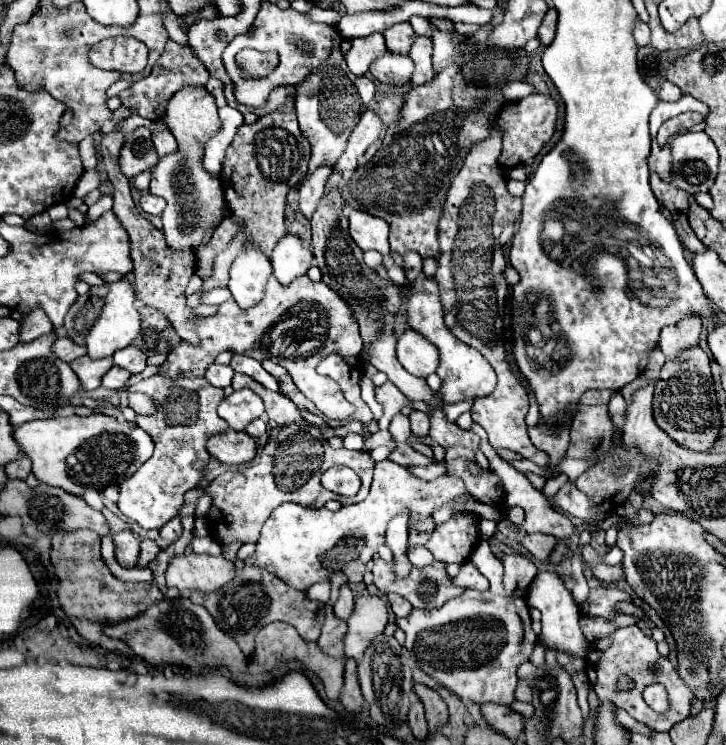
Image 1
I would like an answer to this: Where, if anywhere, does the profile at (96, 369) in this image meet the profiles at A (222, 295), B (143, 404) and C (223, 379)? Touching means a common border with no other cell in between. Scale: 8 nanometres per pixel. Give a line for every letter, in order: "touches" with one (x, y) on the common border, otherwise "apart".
A: apart
B: apart
C: apart

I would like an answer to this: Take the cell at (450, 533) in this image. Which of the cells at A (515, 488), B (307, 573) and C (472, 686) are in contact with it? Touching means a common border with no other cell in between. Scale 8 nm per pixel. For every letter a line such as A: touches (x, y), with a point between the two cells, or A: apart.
A: apart
B: touches (468, 513)
C: touches (473, 550)

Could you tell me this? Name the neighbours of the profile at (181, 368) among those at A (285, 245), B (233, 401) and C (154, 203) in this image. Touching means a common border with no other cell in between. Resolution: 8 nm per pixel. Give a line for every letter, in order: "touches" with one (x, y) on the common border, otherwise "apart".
A: touches (286, 284)
B: apart
C: apart

